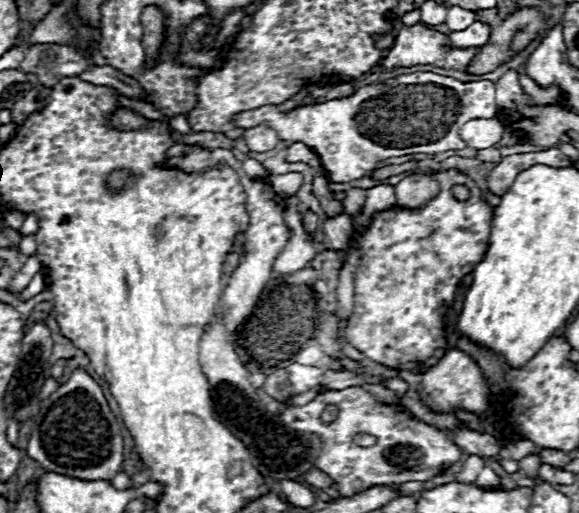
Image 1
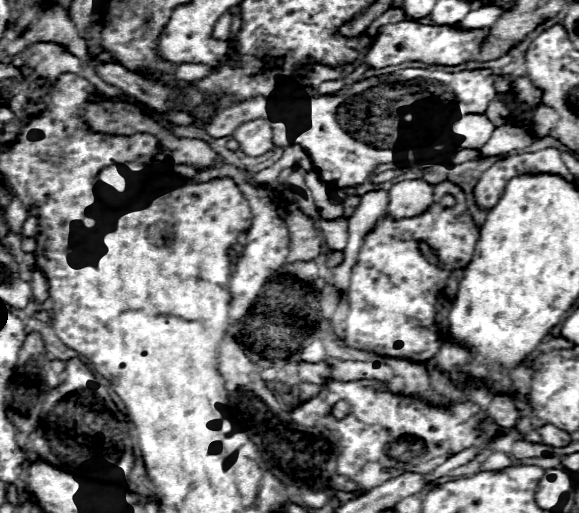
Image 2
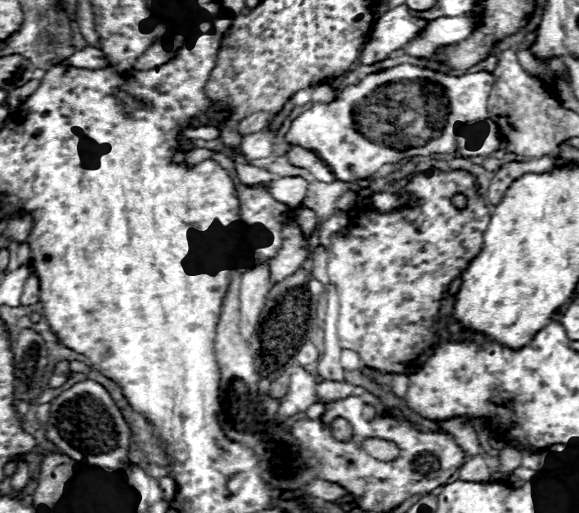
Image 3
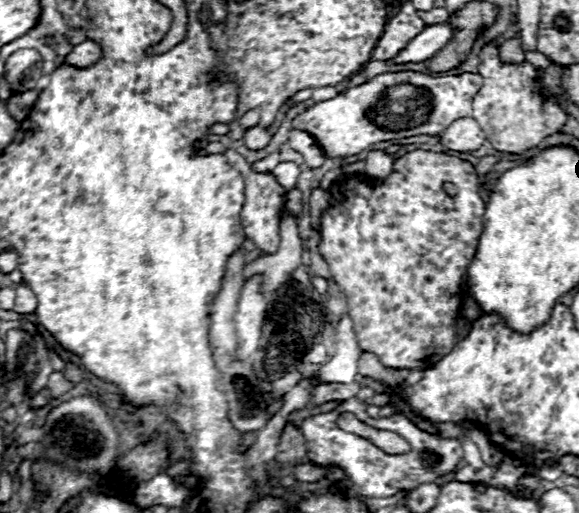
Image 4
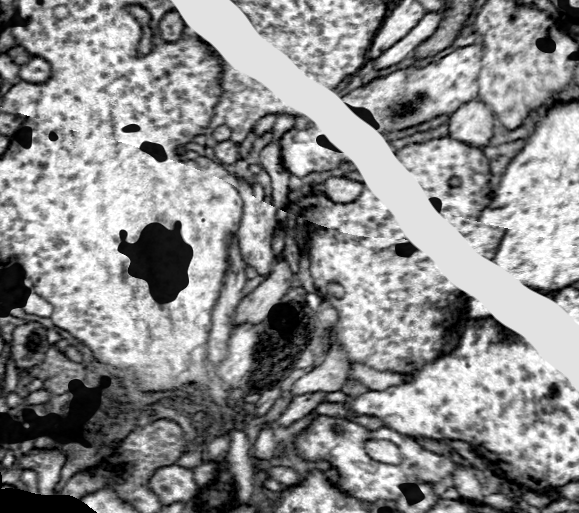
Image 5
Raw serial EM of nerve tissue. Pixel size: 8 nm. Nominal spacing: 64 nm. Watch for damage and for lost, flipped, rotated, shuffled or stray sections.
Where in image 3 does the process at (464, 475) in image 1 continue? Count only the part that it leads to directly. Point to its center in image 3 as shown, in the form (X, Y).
(472, 471)

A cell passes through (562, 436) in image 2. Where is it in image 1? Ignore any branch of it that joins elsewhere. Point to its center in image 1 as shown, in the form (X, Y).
(557, 459)

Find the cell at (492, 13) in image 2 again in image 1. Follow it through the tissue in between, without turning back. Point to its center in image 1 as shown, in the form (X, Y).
(476, 36)

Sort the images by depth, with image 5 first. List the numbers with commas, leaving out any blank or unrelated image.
5, 4, 3, 1, 2

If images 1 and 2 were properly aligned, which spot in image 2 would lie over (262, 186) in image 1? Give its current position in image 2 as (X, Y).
(262, 190)

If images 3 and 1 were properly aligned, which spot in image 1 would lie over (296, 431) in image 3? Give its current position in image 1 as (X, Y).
(284, 420)

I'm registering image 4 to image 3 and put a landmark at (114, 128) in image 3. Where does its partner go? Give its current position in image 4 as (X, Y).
(117, 139)

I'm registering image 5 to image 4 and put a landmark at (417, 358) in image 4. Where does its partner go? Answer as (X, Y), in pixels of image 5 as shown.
(403, 363)

